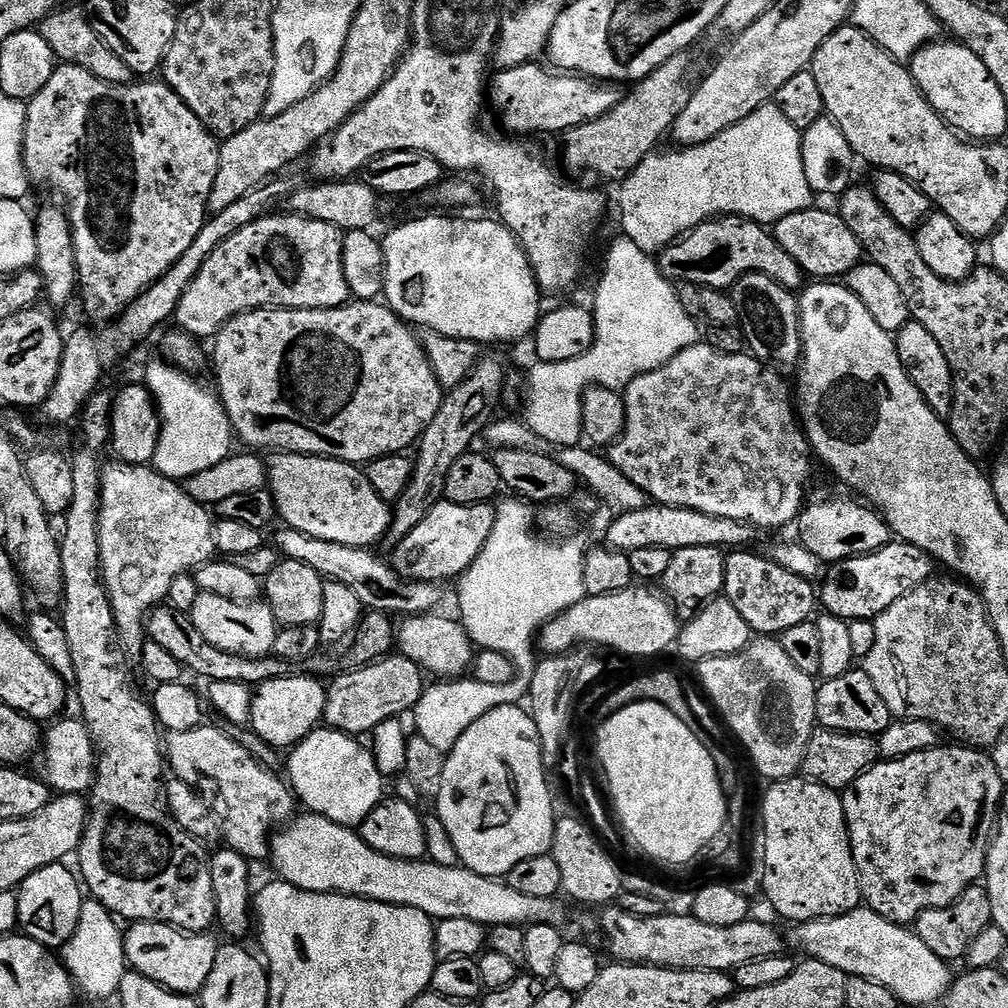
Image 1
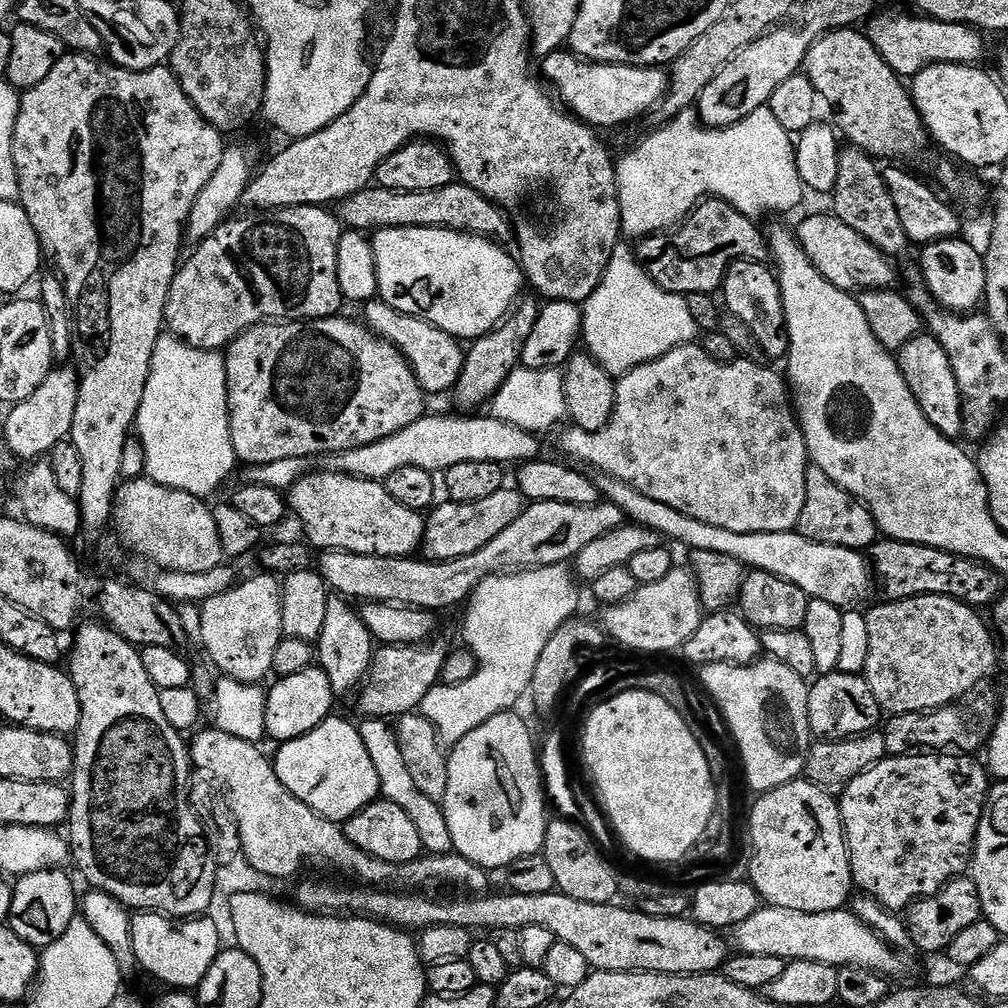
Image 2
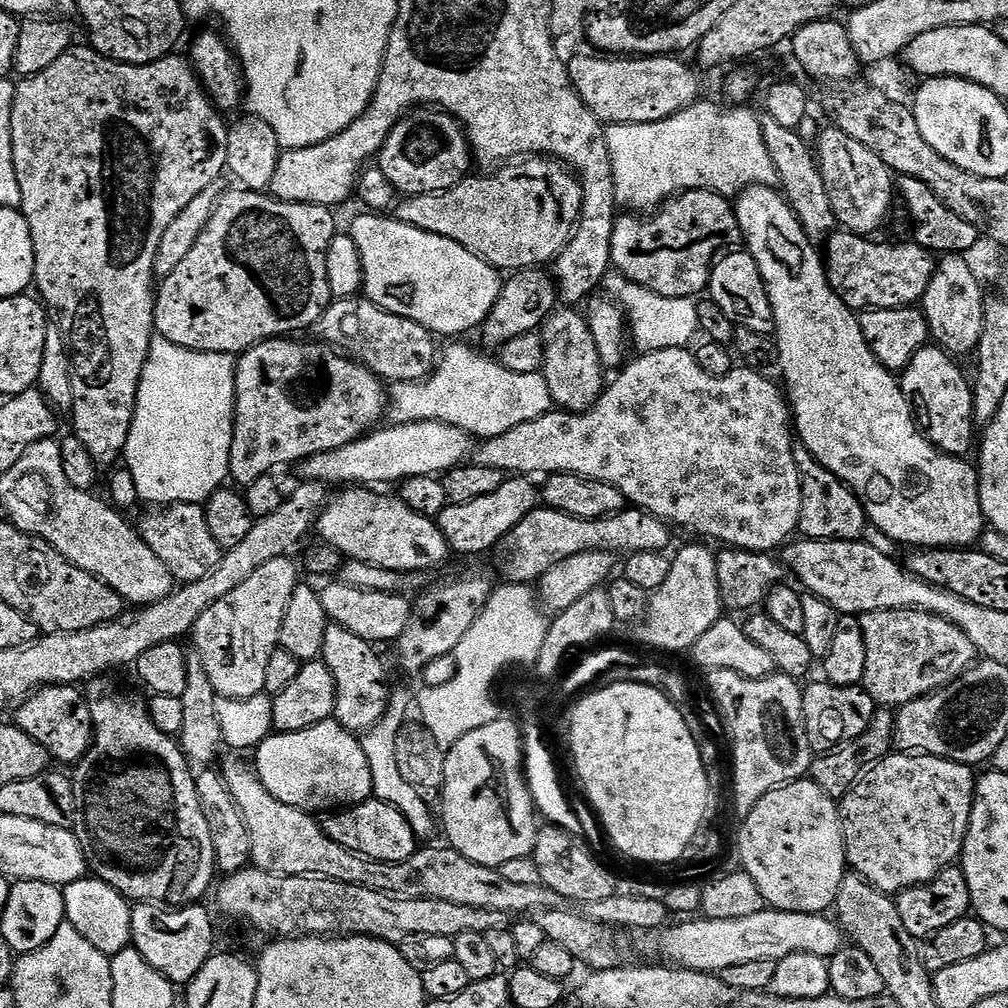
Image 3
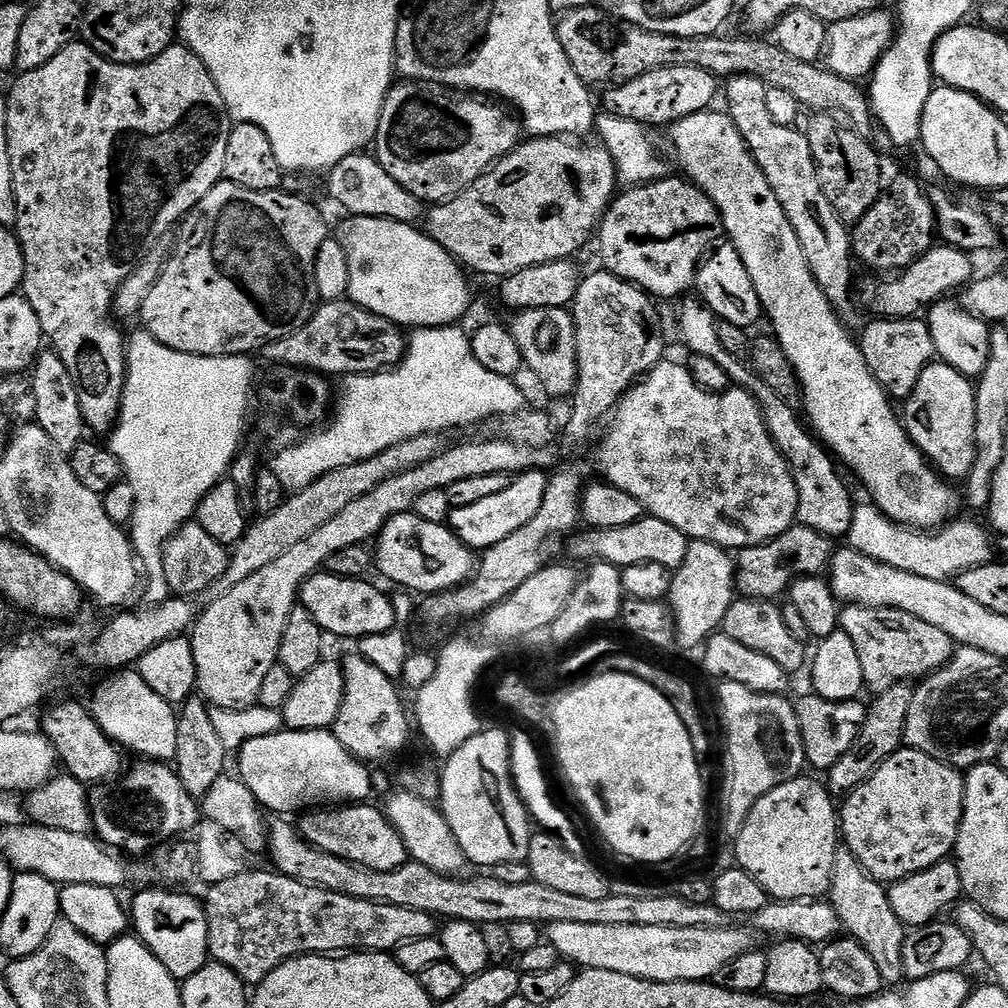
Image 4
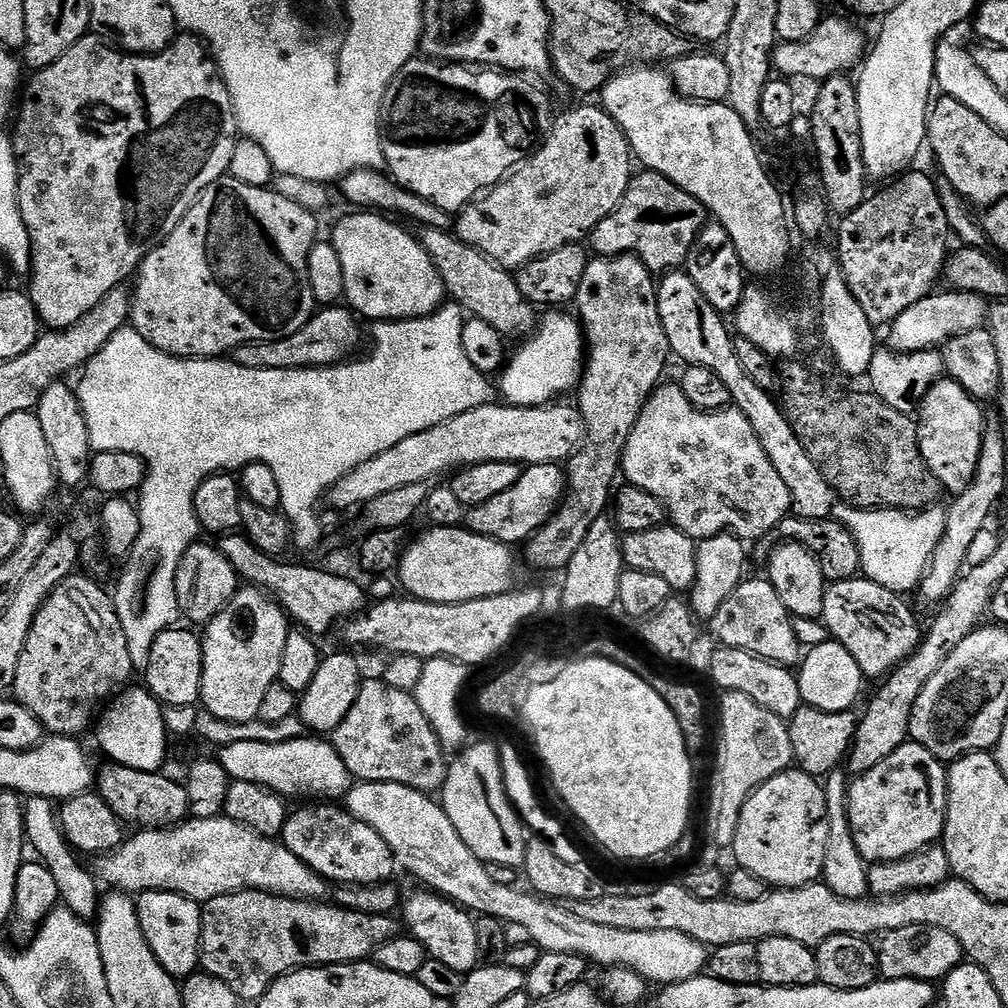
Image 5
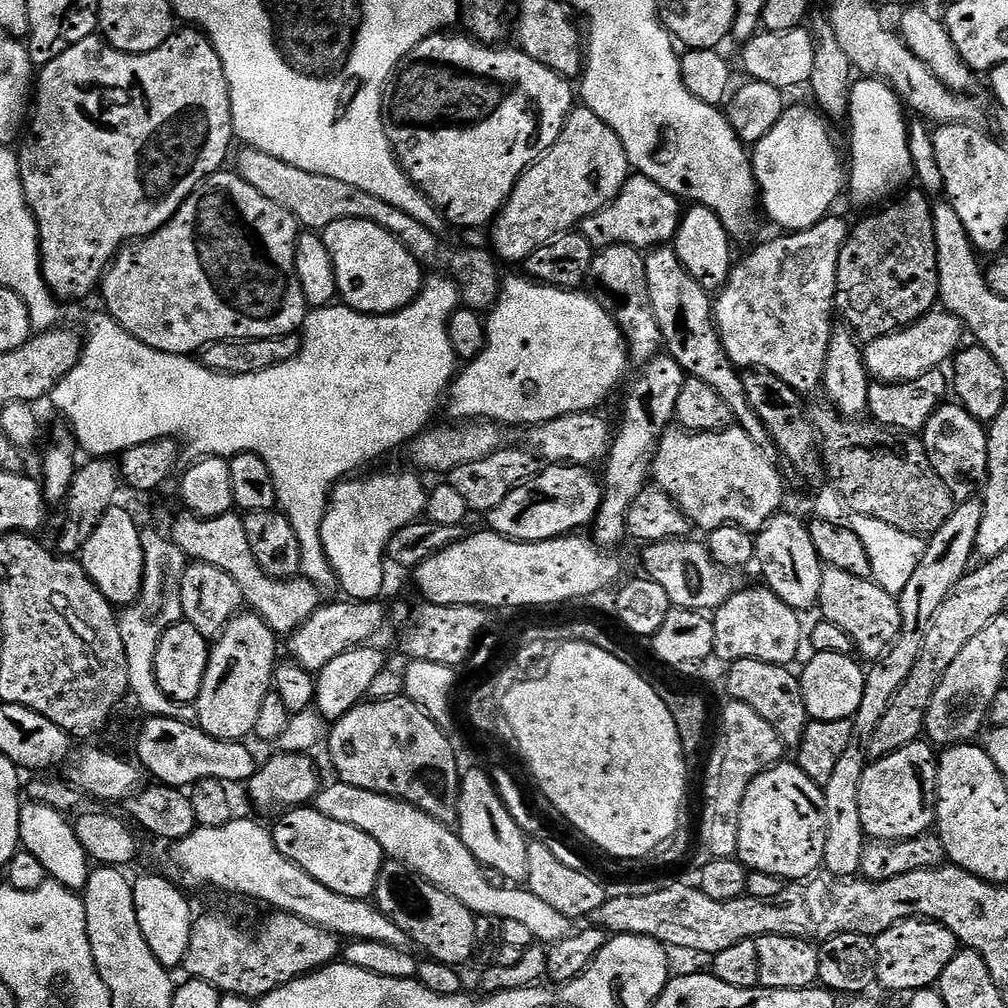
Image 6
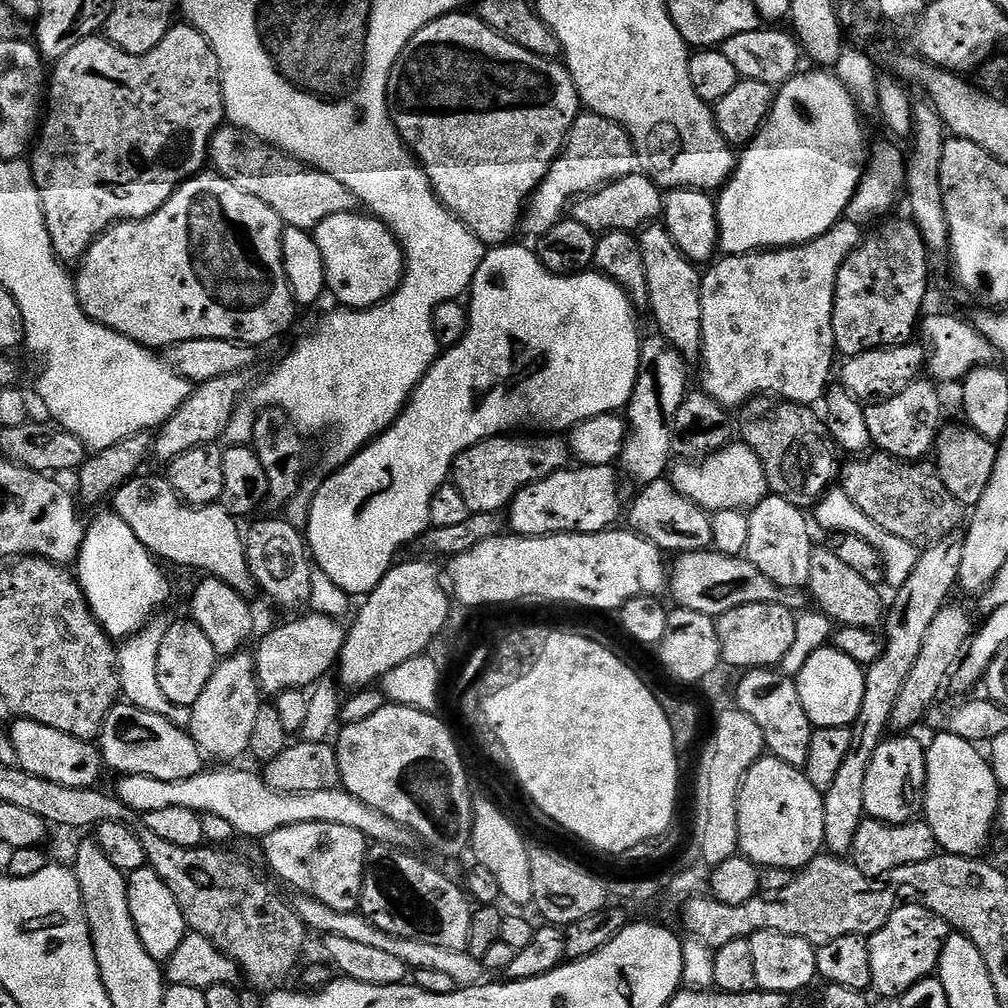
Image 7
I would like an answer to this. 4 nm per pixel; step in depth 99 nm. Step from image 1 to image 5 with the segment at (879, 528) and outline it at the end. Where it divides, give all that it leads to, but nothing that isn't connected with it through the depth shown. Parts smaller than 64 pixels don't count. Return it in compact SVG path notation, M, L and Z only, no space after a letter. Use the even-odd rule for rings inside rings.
M684 270L661 275L656 285L656 297L658 314L662 314L662 330L666 330L672 356L684 360L685 365L706 366L706 370L714 370L714 374L722 378L726 390L730 390L732 404L739 412L746 414L746 418L750 418L750 426L754 426L754 434L758 434L758 442L762 442L766 458L770 458L774 470L778 470L782 482L786 482L786 490L790 490L792 499L791 515L798 520L829 519L838 503L836 491L830 482L826 482L822 470L814 466L814 458L806 454L806 446L802 446L798 434L794 434L777 397L762 390L762 386L758 386L758 382L754 382L754 378L742 370L733 337L728 337L728 328L724 325L725 317L710 306L706 298L702 298L702 290L694 286Z

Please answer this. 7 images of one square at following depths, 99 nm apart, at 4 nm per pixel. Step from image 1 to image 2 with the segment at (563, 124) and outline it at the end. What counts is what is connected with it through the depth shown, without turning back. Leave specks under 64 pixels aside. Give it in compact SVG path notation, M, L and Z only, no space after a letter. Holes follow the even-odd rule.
M561 50L543 57L544 64L543 79L554 89L559 103L577 120L583 124L591 124L597 130L603 128L616 128L619 124L628 124L631 120L636 120L639 116L644 116L648 111L655 109L668 93L669 73L663 67L639 68L629 64L599 64L593 60L581 60L575 52L571 50Z

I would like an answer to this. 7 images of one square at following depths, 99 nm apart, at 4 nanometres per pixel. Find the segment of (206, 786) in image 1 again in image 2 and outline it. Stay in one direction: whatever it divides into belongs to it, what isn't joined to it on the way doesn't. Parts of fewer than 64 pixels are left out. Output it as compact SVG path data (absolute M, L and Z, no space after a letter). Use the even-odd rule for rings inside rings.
M209 726L205 732L197 731L190 740L190 759L192 767L209 784L213 784L220 797L230 806L230 814L234 816L234 822L238 824L242 844L240 851L243 859L248 859L248 864L260 876L269 876L272 880L288 880L296 876L311 860L321 860L328 868L337 868L340 872L352 872L353 881L364 886L404 886L400 884L457 884L465 888L468 894L484 894L489 891L489 873L479 868L474 862L470 862L465 856L459 856L454 850L441 856L421 854L414 862L395 864L394 862L382 862L362 850L358 850L346 838L343 827L335 820L326 820L319 816L306 802L294 798L276 773L275 763L268 760L259 752L257 745L242 738L236 738L232 734L224 733L218 727Z

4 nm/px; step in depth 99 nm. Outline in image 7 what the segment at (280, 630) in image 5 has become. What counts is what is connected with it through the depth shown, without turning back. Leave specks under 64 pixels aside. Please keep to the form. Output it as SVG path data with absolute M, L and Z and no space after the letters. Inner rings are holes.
M238 651L217 663L210 682L206 682L206 690L202 690L198 702L191 706L190 726L186 731L209 761L239 761L236 759L248 752L261 703L260 682L256 678L256 657L251 651Z

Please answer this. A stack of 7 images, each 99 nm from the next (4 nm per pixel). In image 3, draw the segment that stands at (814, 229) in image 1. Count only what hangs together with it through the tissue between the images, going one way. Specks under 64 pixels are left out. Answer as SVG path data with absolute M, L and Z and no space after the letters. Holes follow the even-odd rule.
M837 230L828 237L826 241L828 253L825 251L822 259L832 289L840 295L842 302L846 302L846 306L857 314L870 308L894 310L895 308L910 308L919 305L932 282L932 276L936 273L938 264L933 253L927 252L915 242L875 244L876 242L875 239L867 236L856 236L852 232L843 230Z

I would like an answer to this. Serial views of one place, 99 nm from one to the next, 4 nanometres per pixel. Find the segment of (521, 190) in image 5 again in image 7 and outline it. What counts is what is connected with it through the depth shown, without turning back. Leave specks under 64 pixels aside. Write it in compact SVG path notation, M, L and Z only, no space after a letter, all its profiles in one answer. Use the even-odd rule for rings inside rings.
M581 111L576 117L574 126L568 131L568 139L564 141L564 150L550 166L546 178L536 187L526 204L522 216L523 231L528 231L533 238L545 236L555 224L565 219L570 205L587 196L629 176L637 167L636 151L622 124L602 118L597 112Z

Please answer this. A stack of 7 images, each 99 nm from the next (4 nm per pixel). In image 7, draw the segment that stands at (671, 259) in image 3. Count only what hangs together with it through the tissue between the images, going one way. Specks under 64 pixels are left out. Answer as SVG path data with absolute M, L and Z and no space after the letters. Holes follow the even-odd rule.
M639 170L629 176L615 180L596 192L581 196L570 208L571 219L582 222L590 231L603 234L605 232L639 233L645 226L659 221L664 211L664 192L659 184Z

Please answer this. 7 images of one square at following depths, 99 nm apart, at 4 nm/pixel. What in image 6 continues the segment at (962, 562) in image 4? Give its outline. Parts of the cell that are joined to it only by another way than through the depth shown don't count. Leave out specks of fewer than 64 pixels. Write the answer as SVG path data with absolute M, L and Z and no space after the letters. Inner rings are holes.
M824 486L824 489L817 494L812 508L816 511L815 519L844 524L846 530L854 530L854 534L858 534L858 539L862 541L862 546L866 546L866 554L870 557L871 580L875 584L882 586L882 590L895 597L899 597L900 592L906 590L906 582L910 582L914 570L918 570L918 562L922 562L925 537L898 530L898 526L890 526L890 522L878 522L878 518L858 514L831 486Z

